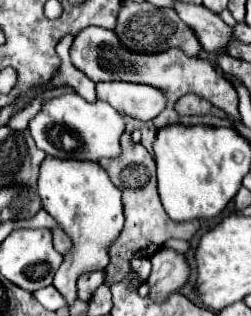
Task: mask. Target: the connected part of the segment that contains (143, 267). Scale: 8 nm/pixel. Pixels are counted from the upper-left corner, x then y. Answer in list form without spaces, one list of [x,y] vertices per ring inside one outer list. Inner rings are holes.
[[[132,259],[130,265],[132,265],[134,271],[138,273],[138,281],[144,283],[144,281],[148,279],[148,275],[150,275],[150,261],[148,261],[148,259]]]

